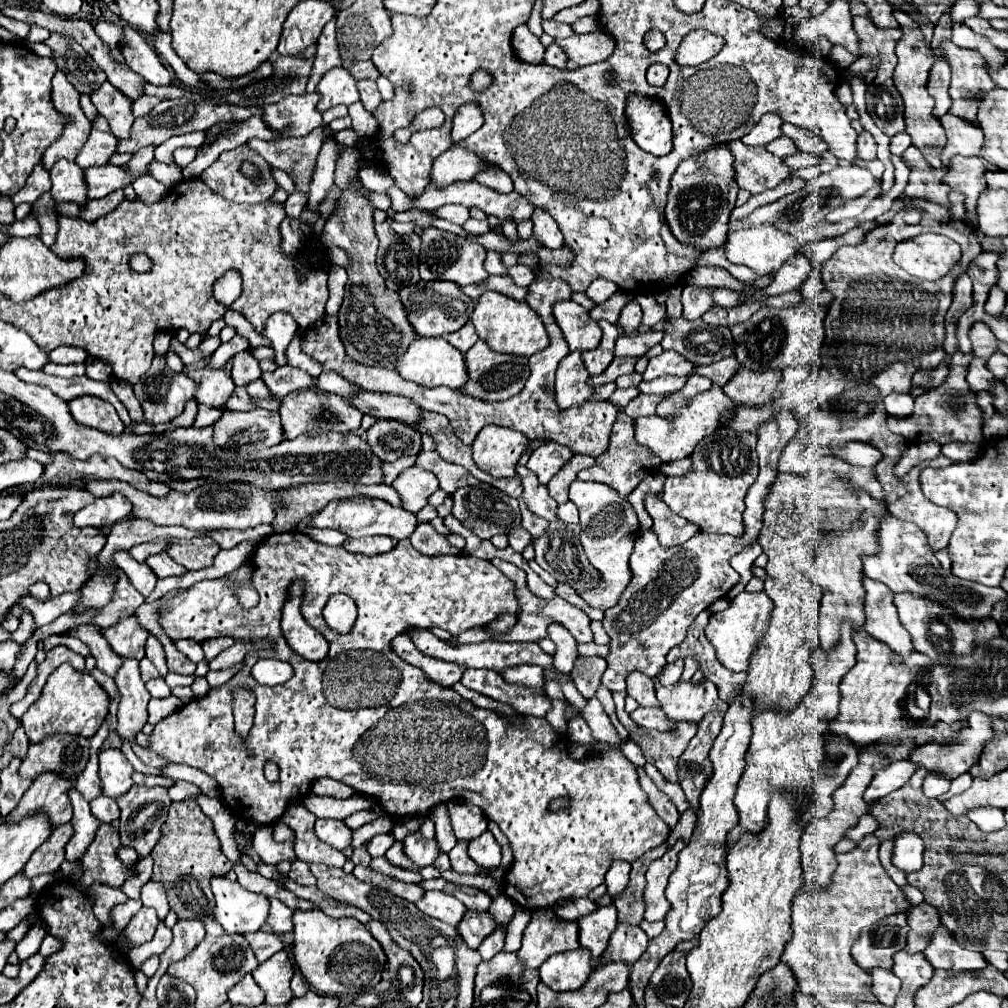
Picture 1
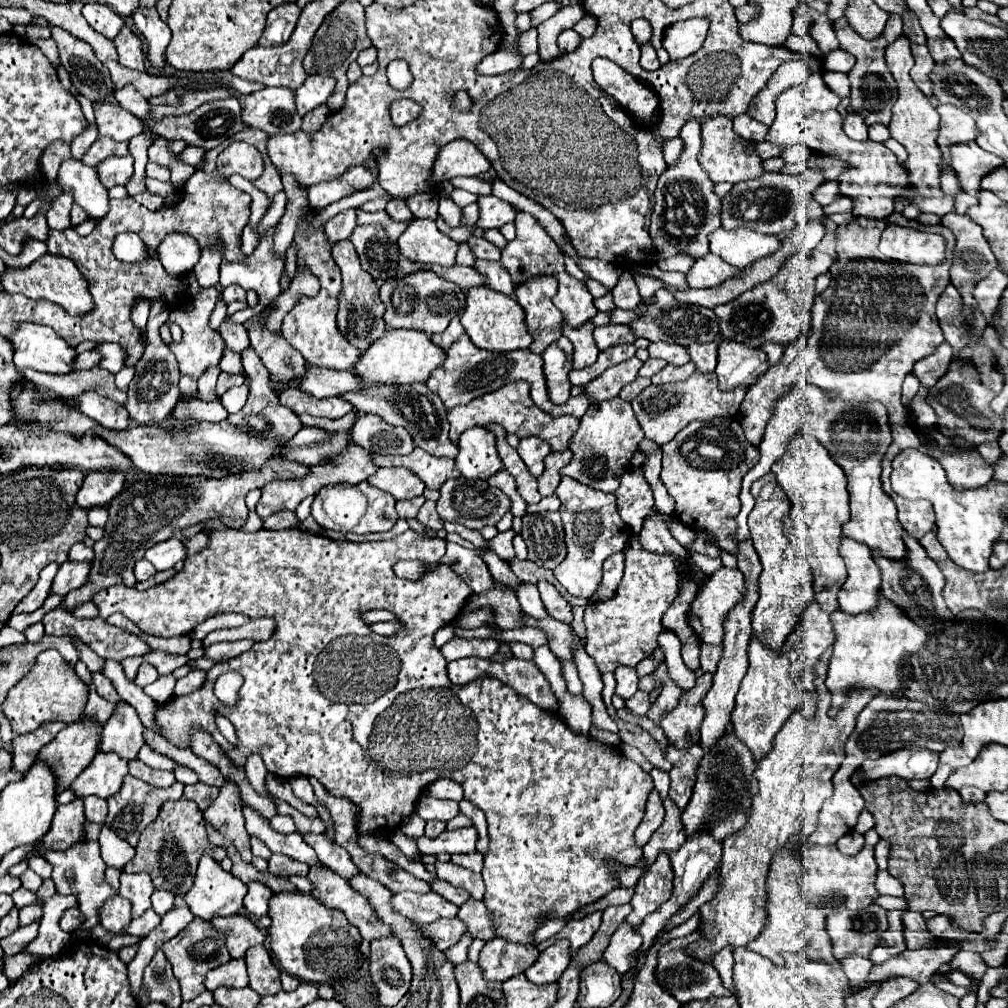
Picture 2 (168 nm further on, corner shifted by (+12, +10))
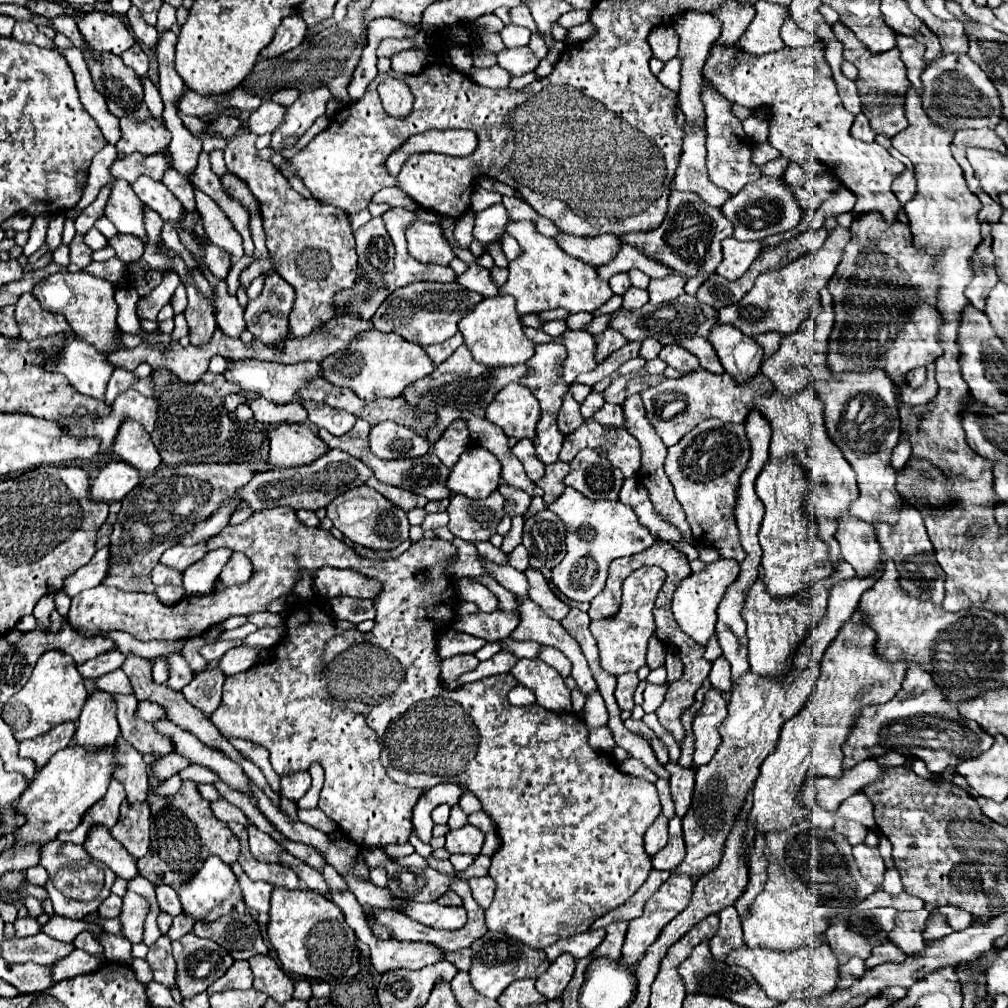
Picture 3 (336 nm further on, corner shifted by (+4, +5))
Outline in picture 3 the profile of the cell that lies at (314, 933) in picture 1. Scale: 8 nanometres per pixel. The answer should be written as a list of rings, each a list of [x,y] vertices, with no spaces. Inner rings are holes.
[[[275,888],[269,916],[267,936],[285,972],[319,982],[331,982],[335,978],[353,978],[361,970],[357,936],[347,926],[343,912],[323,894],[313,890]]]

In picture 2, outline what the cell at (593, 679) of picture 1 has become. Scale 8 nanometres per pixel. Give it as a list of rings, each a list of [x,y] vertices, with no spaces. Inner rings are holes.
[[[521,613],[521,623],[525,627],[535,627],[535,629],[545,631],[547,645],[553,651],[553,655],[557,655],[557,659],[573,659],[571,647],[577,645],[577,643],[583,643],[573,633],[573,629],[569,625],[565,625],[561,621],[555,621],[551,617],[545,617],[545,619],[529,619],[529,615]]]

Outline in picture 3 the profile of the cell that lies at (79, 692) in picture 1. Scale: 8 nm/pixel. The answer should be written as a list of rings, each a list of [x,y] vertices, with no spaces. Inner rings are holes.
[[[49,650],[35,664],[29,682],[3,706],[3,720],[9,724],[19,742],[37,738],[57,724],[75,722],[87,698],[89,692],[85,690],[83,676],[79,674],[73,658],[69,658],[65,652]]]

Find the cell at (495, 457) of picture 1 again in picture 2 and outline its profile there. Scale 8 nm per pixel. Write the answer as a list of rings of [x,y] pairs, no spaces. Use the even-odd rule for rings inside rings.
[[[473,427],[459,439],[455,469],[465,479],[489,479],[501,469],[501,459],[495,447],[495,435],[485,427]]]

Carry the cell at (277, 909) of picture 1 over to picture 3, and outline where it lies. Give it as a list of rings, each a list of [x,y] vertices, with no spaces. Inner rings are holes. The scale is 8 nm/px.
[[[245,874],[239,876],[239,884],[241,884],[243,896],[245,896],[245,904],[249,908],[257,910],[259,914],[261,912],[269,912],[269,900],[271,900],[271,892],[273,892],[271,884],[267,884],[267,882],[253,882]]]

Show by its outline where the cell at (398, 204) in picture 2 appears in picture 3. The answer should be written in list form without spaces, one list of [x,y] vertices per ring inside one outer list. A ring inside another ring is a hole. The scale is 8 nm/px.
[[[383,188],[381,192],[377,192],[377,196],[371,198],[371,202],[385,202],[389,206],[399,206],[399,208],[405,208],[409,212],[417,212],[417,204],[405,196],[399,188]]]

